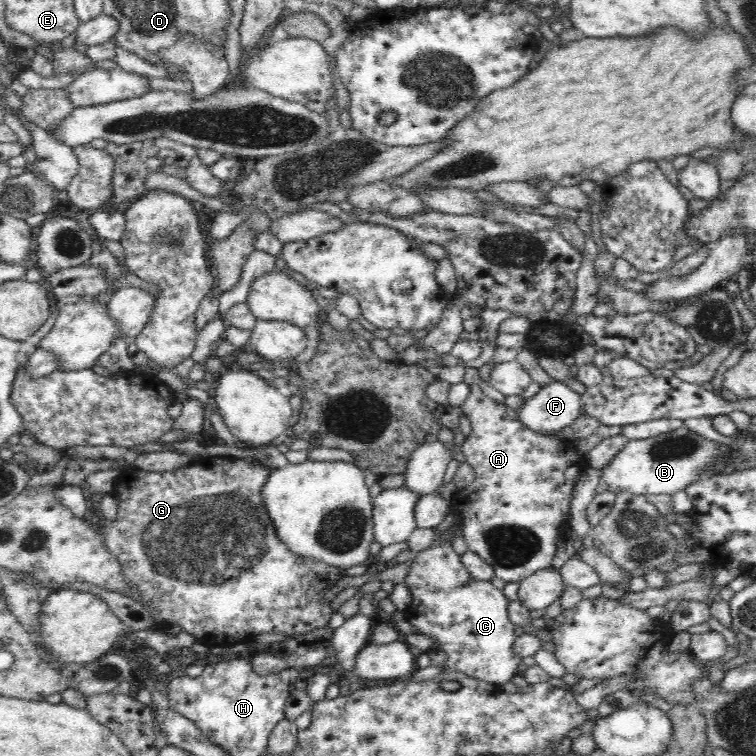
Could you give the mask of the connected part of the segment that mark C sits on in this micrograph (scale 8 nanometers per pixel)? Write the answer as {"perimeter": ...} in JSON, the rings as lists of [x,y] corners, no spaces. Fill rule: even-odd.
{"perimeter":[[[436,541],[427,549],[421,550],[407,570],[404,584],[412,594],[410,605],[404,610],[405,618],[416,627],[418,634],[431,636],[444,651],[448,660],[444,671],[460,672],[490,684],[502,686],[521,673],[522,657],[514,653],[512,645],[516,642],[515,624],[508,614],[509,600],[491,581],[474,578],[462,564],[460,555],[452,549],[450,541]]]}

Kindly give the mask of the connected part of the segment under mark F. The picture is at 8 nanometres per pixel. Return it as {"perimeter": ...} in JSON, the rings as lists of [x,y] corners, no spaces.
{"perimeter":[[[554,381],[541,387],[531,399],[517,409],[520,422],[540,434],[555,434],[570,426],[583,406],[581,395],[566,383]]]}

